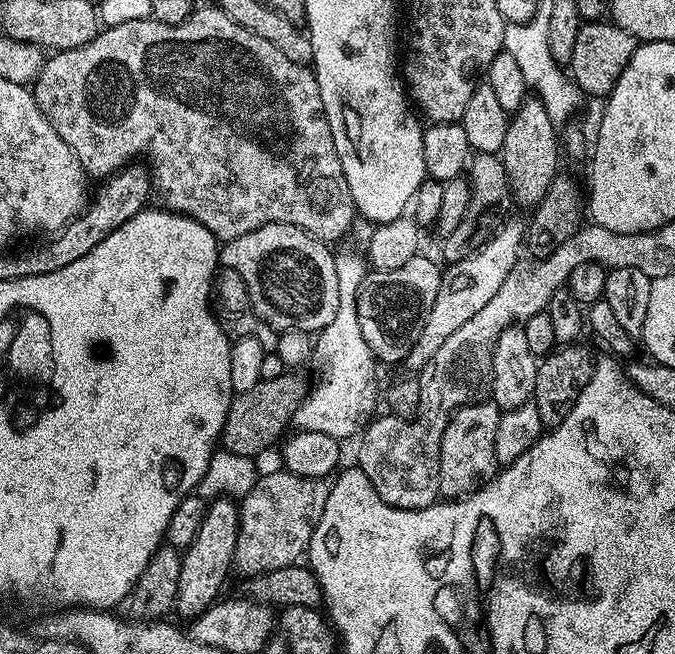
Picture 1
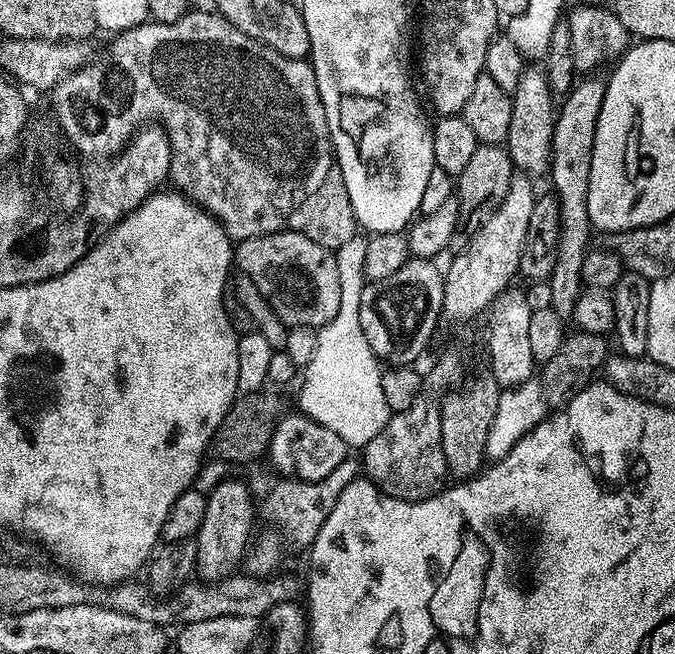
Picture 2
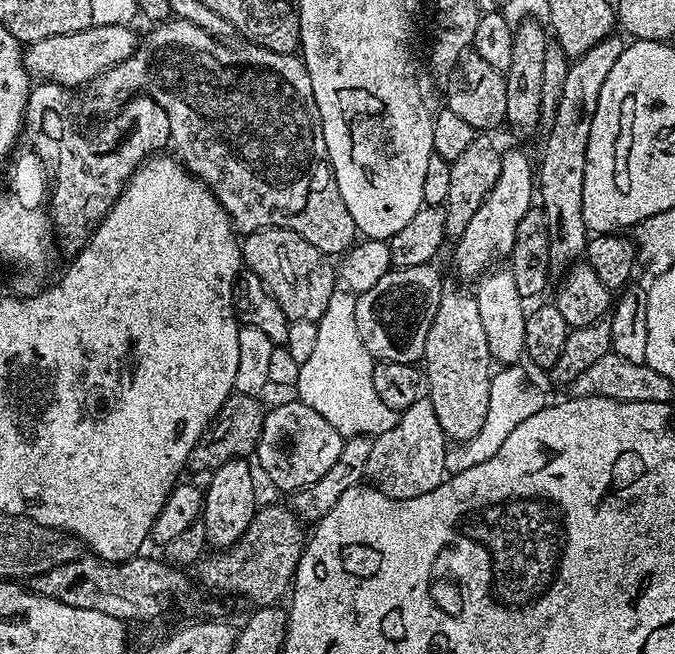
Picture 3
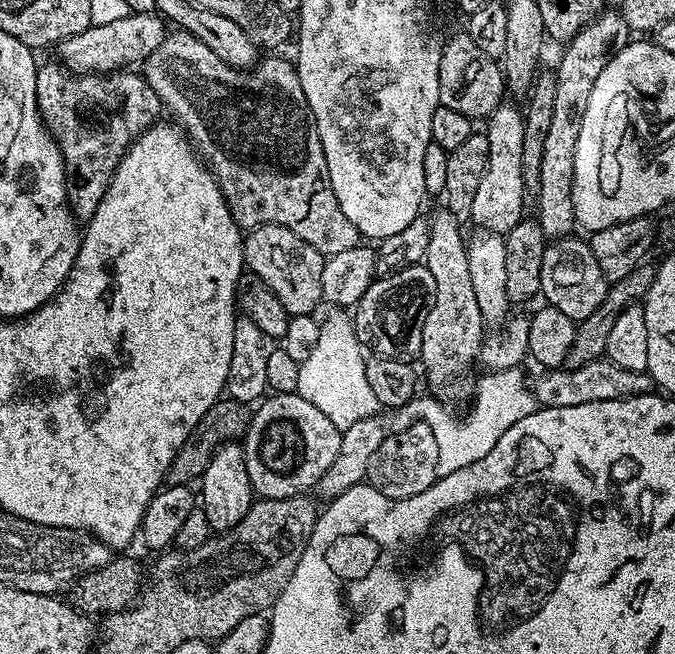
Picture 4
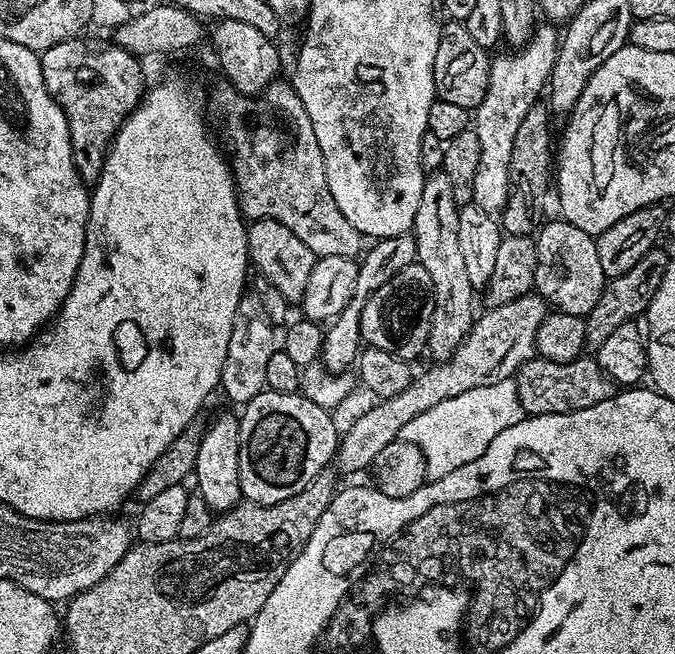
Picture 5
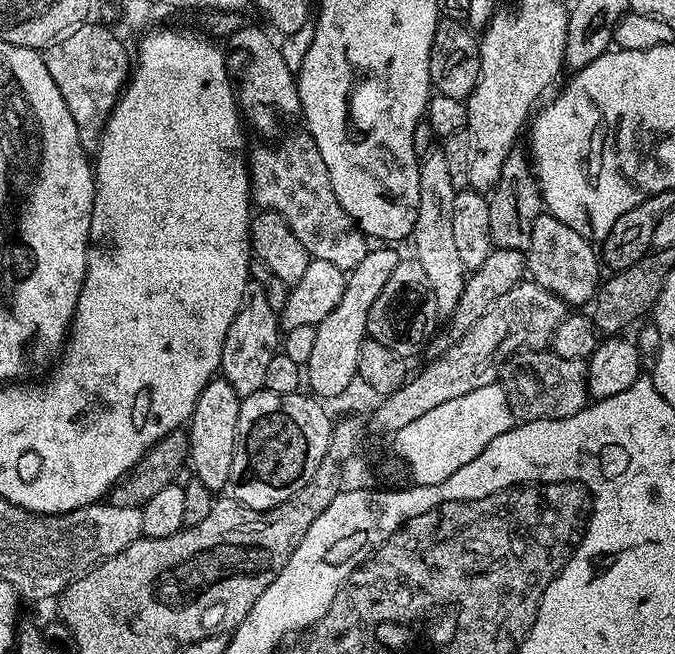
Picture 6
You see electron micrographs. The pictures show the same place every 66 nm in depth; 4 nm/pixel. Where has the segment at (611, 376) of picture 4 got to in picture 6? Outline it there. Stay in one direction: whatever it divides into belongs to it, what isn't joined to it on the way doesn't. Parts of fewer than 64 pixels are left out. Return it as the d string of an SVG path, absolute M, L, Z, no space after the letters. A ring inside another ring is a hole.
M521 350L509 356L502 369L502 383L512 415L520 422L570 418L590 403L587 363L567 360L550 350Z

